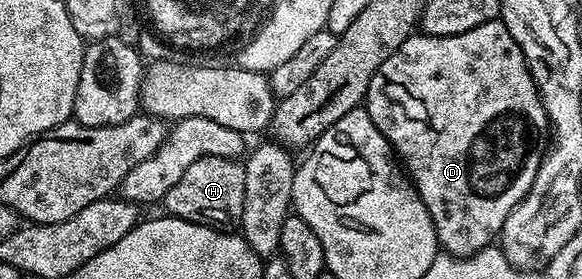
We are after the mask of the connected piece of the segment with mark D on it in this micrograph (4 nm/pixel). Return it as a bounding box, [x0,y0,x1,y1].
[366,21,550,258]

